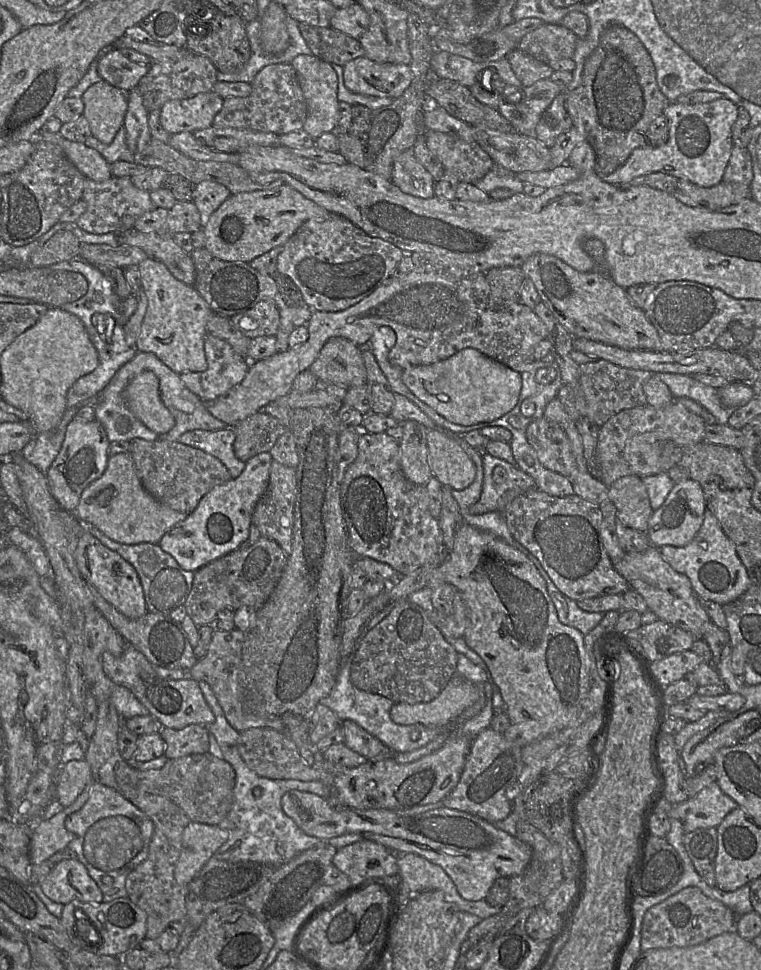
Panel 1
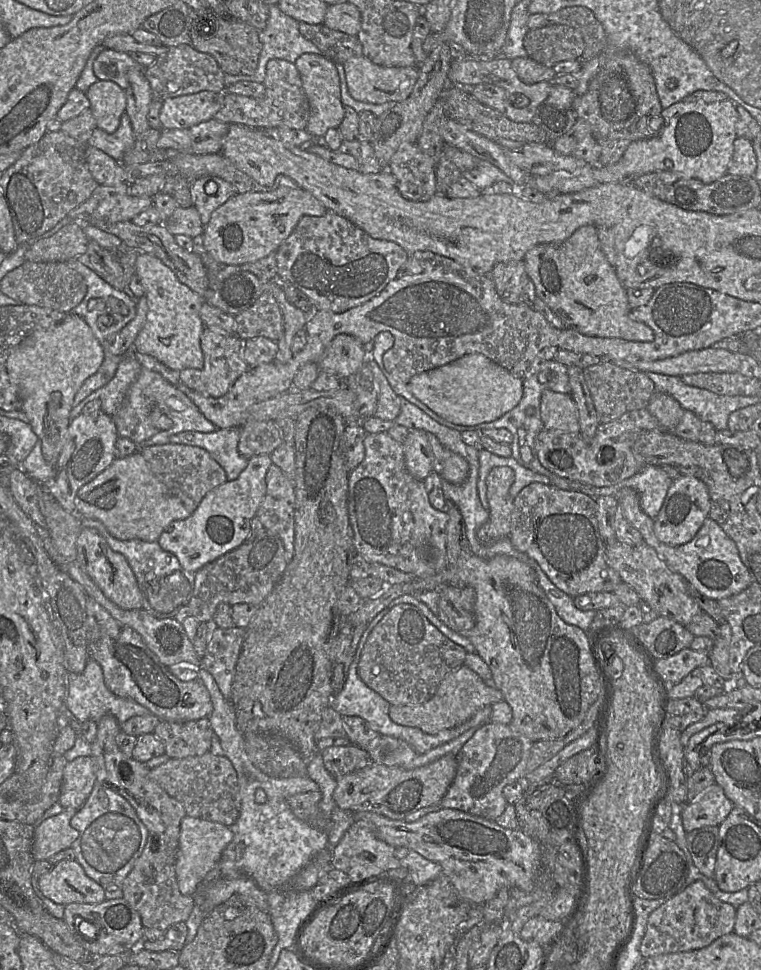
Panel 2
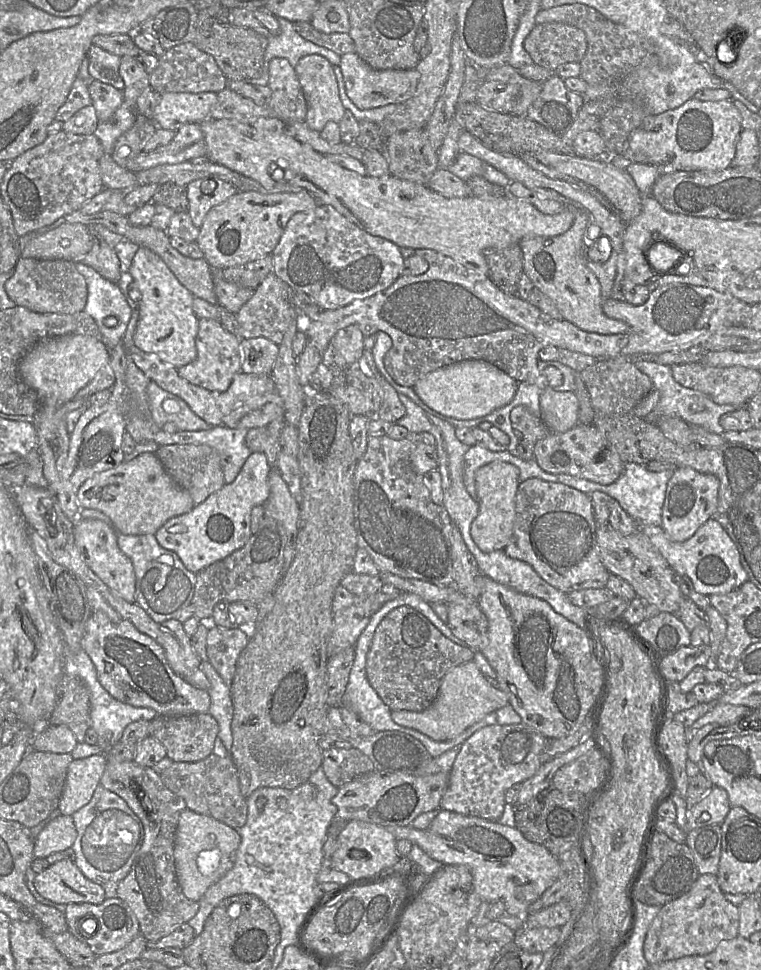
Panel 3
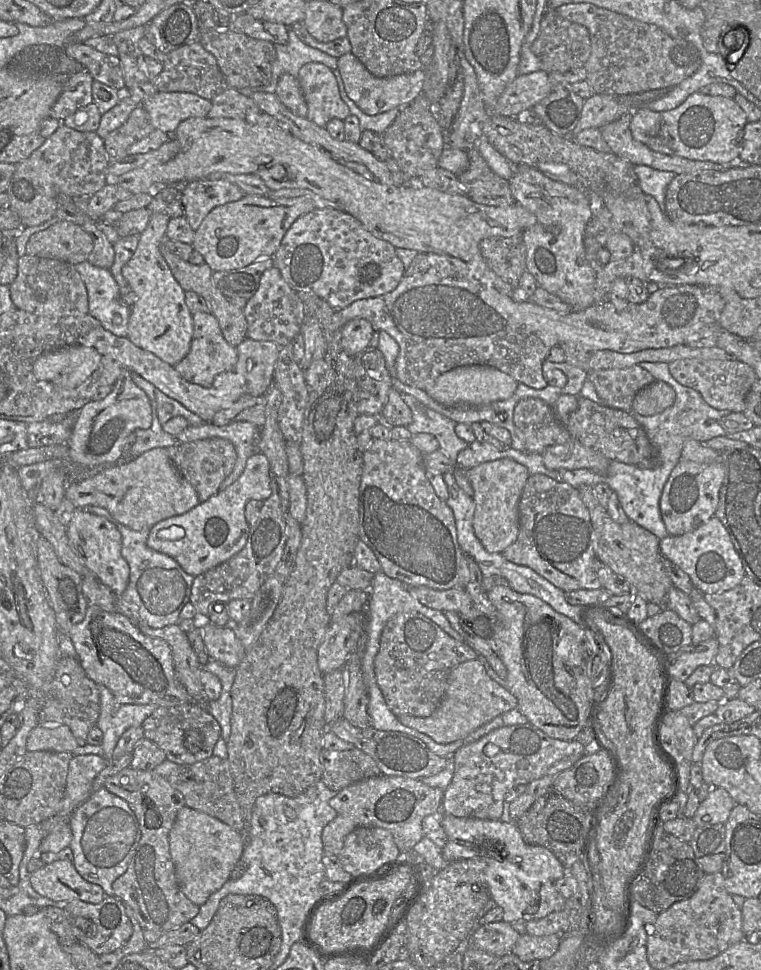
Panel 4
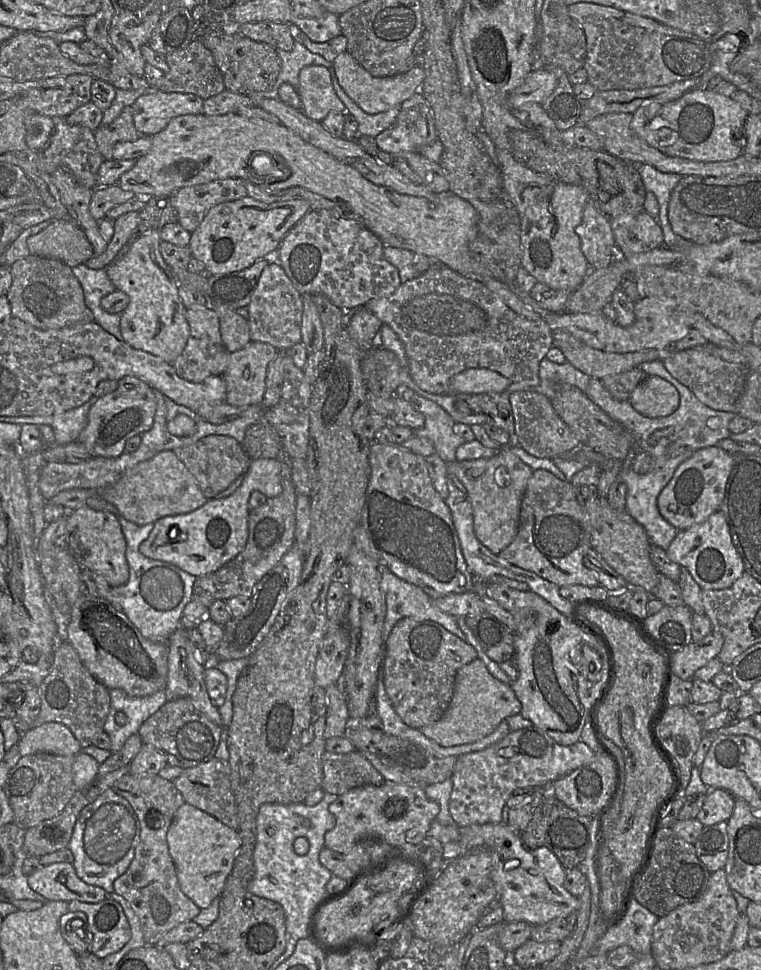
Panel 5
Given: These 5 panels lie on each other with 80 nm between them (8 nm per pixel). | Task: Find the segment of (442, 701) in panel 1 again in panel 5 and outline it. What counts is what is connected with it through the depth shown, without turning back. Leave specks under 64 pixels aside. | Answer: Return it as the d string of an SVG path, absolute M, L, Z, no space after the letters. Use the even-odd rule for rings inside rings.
M477 658L457 671L453 696L443 716L420 731L442 747L468 744L491 734L503 720L520 712L521 703L511 685L494 678Z

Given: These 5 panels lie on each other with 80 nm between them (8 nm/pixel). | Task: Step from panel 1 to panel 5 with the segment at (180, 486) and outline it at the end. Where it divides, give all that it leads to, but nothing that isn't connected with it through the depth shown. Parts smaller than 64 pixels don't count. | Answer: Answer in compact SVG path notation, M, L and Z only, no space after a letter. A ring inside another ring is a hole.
M208 435L191 445L172 451L194 476L201 492L208 500L225 490L239 476L244 476L251 461L242 445L233 437L225 435Z

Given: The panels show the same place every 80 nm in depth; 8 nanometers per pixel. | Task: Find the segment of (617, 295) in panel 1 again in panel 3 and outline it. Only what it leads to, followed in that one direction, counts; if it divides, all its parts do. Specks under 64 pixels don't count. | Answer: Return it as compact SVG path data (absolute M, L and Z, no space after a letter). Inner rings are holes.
M577 210L572 226L564 234L522 238L519 244L523 253L524 273L537 289L554 301L562 319L587 332L602 335L624 334L629 330L628 325L607 317L603 311L603 303L607 298L586 256L586 233L589 224L588 213Z

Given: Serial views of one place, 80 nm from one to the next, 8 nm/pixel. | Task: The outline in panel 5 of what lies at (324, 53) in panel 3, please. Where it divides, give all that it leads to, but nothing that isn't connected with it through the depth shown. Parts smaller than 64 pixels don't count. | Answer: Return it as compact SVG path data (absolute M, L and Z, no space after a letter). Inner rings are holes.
M295 41L291 51L276 49L281 59L281 70L273 88L269 91L259 92L256 94L247 94L252 98L254 104L258 104L264 99L279 99L278 89L283 83L291 84L297 91L299 86L299 73L311 65L324 66L327 69L333 69L333 63L325 60L322 56L314 54L306 49L302 44Z

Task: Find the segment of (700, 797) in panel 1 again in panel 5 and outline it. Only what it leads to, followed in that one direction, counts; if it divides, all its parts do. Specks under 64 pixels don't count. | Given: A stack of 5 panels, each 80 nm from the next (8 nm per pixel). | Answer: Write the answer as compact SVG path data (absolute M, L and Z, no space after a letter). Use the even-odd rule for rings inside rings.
M709 788L705 802L697 815L704 826L711 826L728 821L733 814L735 798L724 789Z

